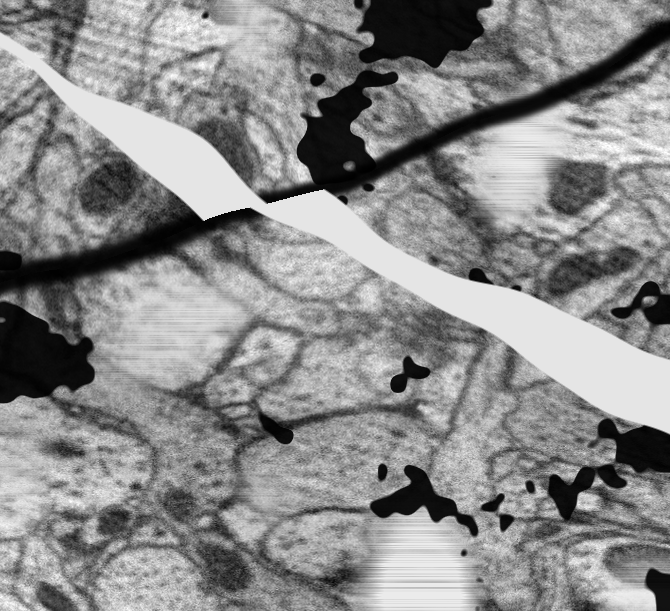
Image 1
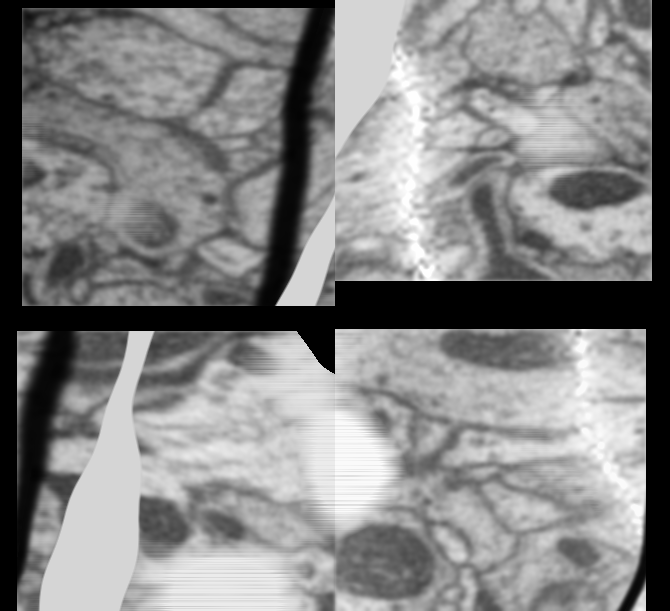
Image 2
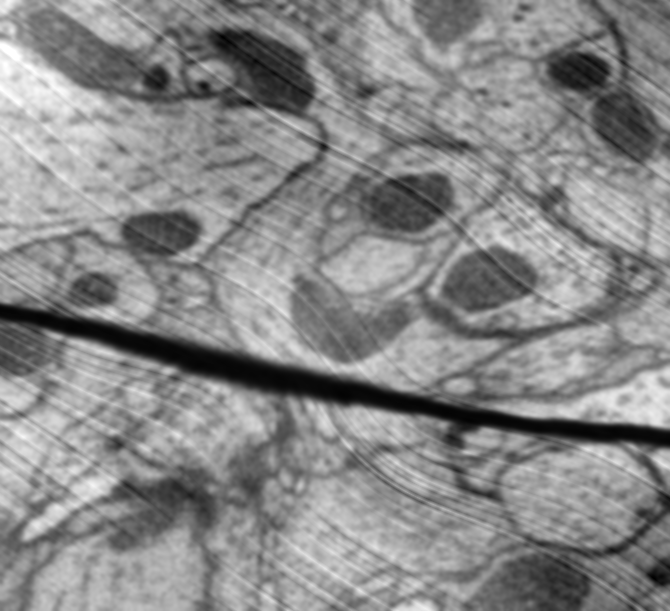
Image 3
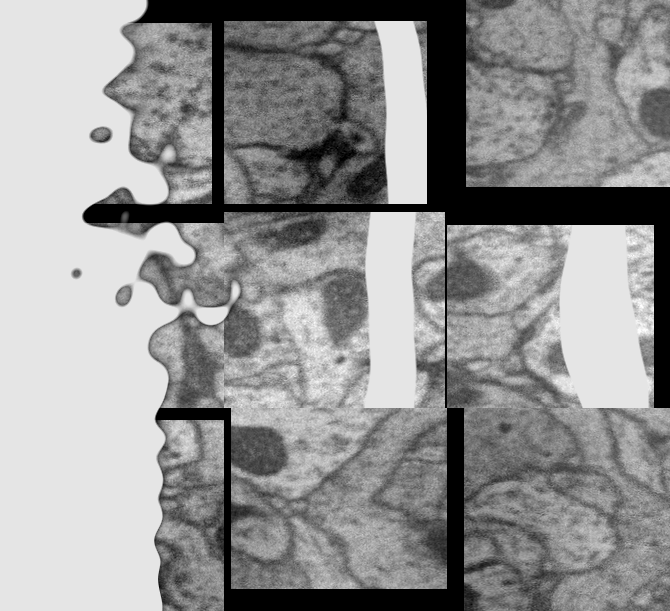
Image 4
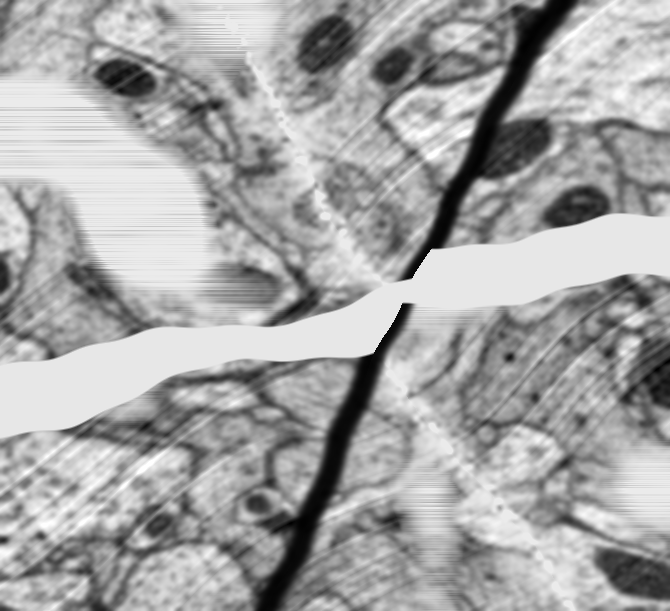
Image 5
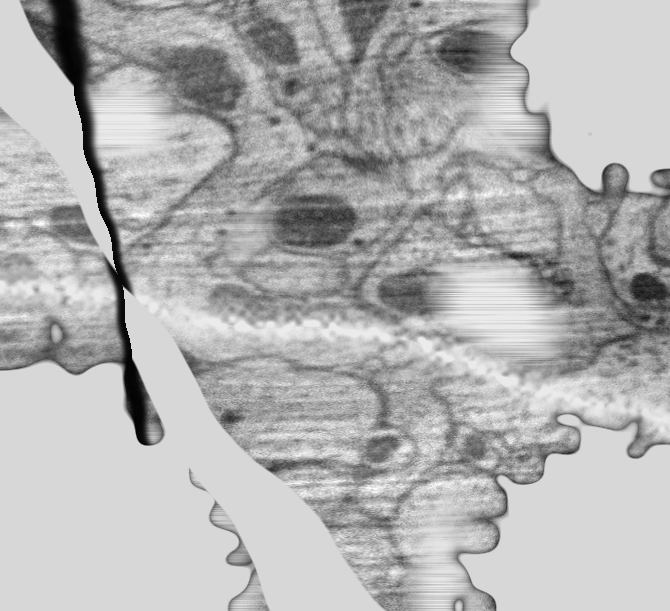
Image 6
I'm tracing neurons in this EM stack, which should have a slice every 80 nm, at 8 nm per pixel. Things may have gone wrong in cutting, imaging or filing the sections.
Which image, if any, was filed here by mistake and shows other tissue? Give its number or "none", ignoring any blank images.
none

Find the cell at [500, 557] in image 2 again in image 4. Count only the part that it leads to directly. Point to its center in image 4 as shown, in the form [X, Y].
[335, 324]

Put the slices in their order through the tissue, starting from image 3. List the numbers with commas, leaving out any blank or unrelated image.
3, 6, 5, 4, 1, 2

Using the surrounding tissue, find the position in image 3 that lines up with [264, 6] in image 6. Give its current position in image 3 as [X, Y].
[326, 11]

